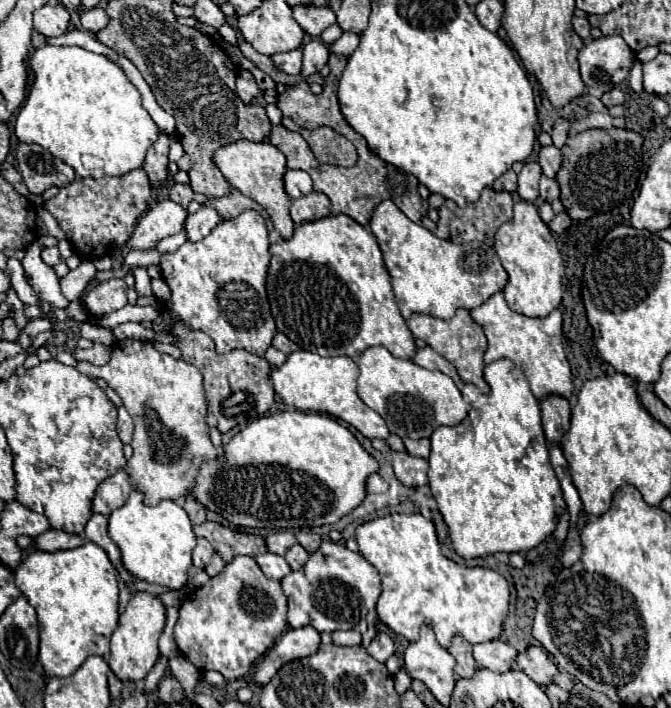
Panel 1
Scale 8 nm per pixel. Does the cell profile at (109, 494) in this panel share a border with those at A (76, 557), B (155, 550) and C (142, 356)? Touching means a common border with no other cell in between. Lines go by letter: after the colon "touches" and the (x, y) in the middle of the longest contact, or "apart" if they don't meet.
A: apart
B: touches (120, 506)
C: touches (128, 478)

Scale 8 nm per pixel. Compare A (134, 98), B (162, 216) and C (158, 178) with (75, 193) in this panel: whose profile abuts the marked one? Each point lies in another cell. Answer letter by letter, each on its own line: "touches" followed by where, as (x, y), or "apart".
A: touches (108, 176)
B: touches (135, 226)
C: touches (148, 179)

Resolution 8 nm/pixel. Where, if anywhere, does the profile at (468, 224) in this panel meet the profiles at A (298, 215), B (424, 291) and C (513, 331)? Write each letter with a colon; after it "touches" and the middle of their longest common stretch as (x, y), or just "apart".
A: apart
B: touches (463, 242)
C: apart

